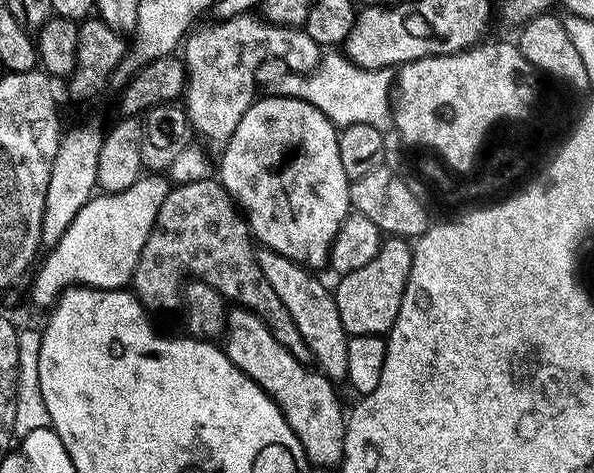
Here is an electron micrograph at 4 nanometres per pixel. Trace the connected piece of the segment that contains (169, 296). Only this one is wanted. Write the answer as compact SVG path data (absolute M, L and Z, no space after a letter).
M217 178L171 186L140 253L132 290L147 309L177 308L184 286L182 271L187 271L187 276L205 279L222 294L223 299L262 318L272 337L276 337L296 361L307 365L314 363L304 337L300 337L300 329L296 329L296 321L292 321L292 313L284 309L284 301L276 297L276 289L268 285L268 277L264 277L260 269L249 223Z

